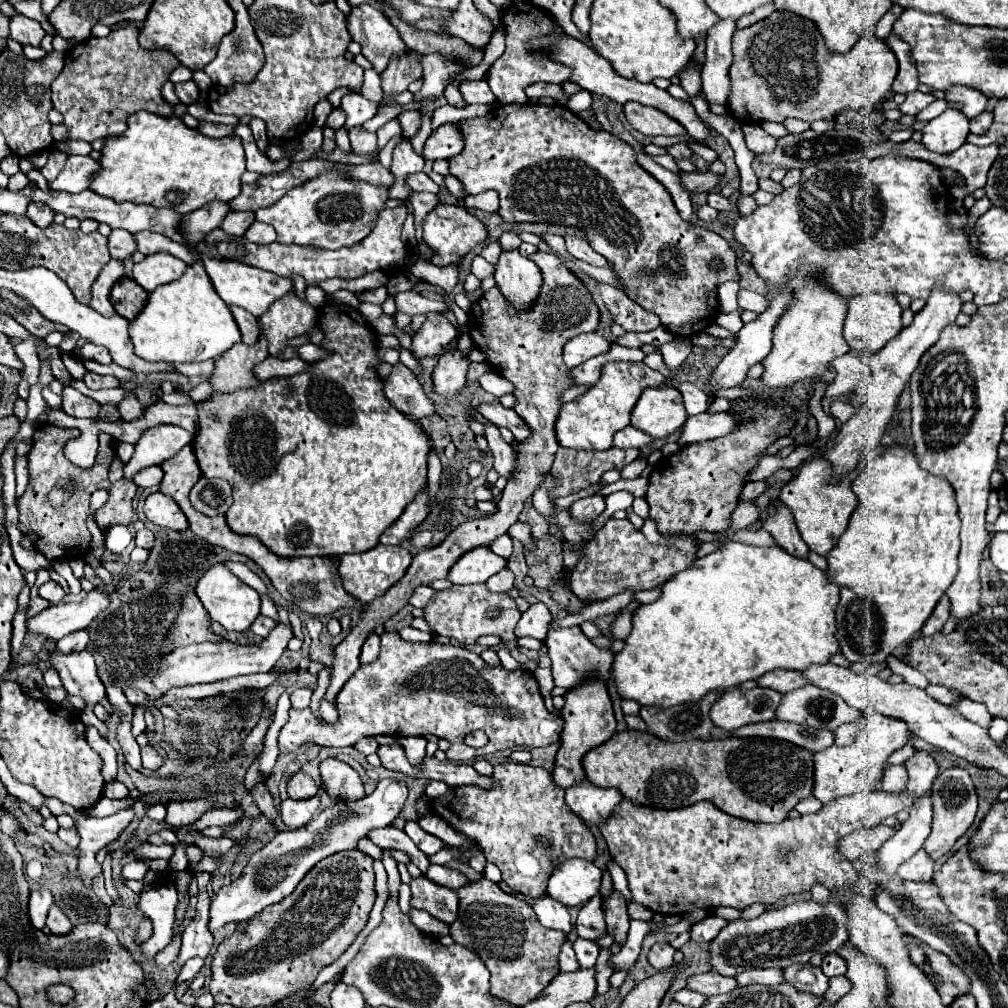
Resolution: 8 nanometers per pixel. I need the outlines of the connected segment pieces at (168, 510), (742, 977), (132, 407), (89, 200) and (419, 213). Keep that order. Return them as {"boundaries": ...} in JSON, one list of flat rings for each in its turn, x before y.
{"boundaries":[[[154,492,146,498,144,502,144,514,146,518,162,528,172,528,172,530,186,530,188,520,180,512,180,506,166,494]],[[750,968,738,976,734,976,738,986,750,986,750,984,780,984,782,982,782,970,780,968]],[[134,396,124,398,118,406,118,412,120,412,122,422,132,422,132,420,138,420,144,416,144,408,140,406,140,402]],[[26,186,22,190,26,196,30,196,34,202,44,202,48,204,54,212,62,212,64,216,76,216,78,220,84,218,92,218,96,222,106,222,110,228,124,228,130,234,140,232,140,230,150,230,150,232,158,232,164,234,168,238,174,238,176,242,182,240,182,236,176,230,176,224,180,220,180,216,176,212,170,212,170,208,154,208,154,206,136,206,136,204,118,204,106,196,100,196,92,190,84,190,78,194,66,194,66,192,54,192,54,194,44,194,40,188,32,190,30,186]],[[410,194,410,204,414,208,414,218,416,218,416,238,418,242,422,242,422,230,420,230,420,224,424,220,424,216,436,208,438,204,438,196,436,194]]]}

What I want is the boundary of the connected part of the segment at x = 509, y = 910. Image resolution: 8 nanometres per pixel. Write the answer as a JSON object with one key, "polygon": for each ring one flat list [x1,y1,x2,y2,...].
{"polygon":[[486,878,460,888,458,896,458,920,450,926,450,936,456,944,474,950,490,970,490,994,516,1006,524,1006,538,998,542,988,546,988,546,984,560,972,558,954,568,940,566,934,544,928,528,902,504,892,498,884]]}

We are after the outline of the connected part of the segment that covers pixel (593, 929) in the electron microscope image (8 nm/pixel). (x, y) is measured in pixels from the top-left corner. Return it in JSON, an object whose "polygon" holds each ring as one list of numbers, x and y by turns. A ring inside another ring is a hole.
{"polygon":[[600,896,592,898,578,914,576,920,576,930,580,938,588,938,588,940,598,940,602,936,606,936,606,924,604,924,604,916,602,916,602,908,600,908]]}

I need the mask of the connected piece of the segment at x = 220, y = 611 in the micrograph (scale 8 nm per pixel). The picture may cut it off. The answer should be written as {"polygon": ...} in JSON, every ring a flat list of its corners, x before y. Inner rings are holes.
{"polygon":[[216,564,212,566,200,580,196,586,196,594,202,600,204,608,208,610,210,618,220,622,226,630,238,630,244,632,250,628,250,624,256,620,256,616,260,614,260,594,246,586,238,576,234,576,224,564]]}

